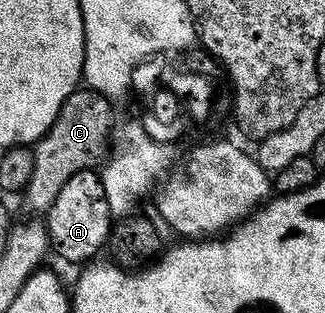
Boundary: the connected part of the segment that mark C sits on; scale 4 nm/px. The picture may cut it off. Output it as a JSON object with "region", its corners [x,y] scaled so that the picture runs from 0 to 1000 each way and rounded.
{"region":[[[234,284],[194,326],[188,361],[175,361],[163,399],[102,470],[102,565],[89,565],[89,591],[65,613],[65,636],[83,645],[86,668],[102,674],[95,681],[142,681],[163,642],[175,642],[188,591],[200,591],[225,553],[302,537],[332,505],[342,342],[345,319],[277,284]]]}

